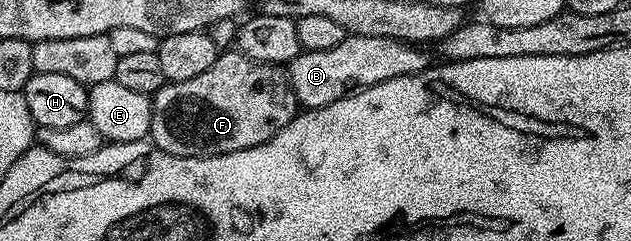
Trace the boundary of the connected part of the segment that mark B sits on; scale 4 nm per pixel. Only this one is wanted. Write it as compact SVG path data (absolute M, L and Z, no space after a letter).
M346 35L340 46L332 50L299 52L288 65L288 79L303 109L323 108L361 89L371 88L392 78L420 74L431 67L432 60L421 47L392 38L368 38Z

